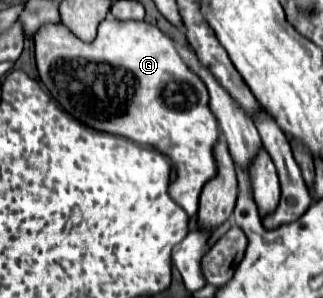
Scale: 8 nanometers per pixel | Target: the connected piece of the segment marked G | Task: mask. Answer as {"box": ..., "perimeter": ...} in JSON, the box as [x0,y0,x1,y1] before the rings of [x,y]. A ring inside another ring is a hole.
{"box":[35,16,219,216],"perimeter":[[[107,16],[99,24],[93,42],[79,40],[61,22],[45,24],[35,34],[35,62],[45,88],[75,120],[93,130],[125,136],[141,146],[151,146],[165,154],[173,162],[177,172],[177,178],[169,184],[169,196],[189,216],[197,214],[201,188],[217,172],[213,146],[219,138],[219,126],[209,110],[209,96],[203,80],[185,66],[169,36],[165,36],[153,24],[137,20],[117,20],[113,16]]]}

